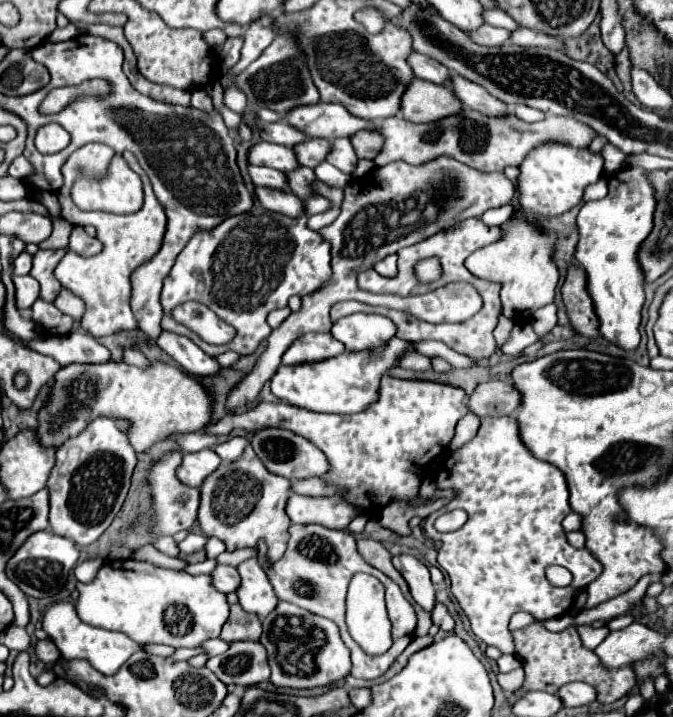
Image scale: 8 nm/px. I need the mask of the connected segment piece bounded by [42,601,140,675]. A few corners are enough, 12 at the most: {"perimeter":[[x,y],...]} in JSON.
{"perimeter":[[54,603],[42,629],[64,659],[114,675],[140,645],[92,627],[74,603]]}

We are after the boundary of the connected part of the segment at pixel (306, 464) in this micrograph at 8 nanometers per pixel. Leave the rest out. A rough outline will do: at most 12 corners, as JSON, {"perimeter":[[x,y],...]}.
{"perimeter":[[260,429],[250,443],[286,479],[328,469],[316,445],[288,429]]}

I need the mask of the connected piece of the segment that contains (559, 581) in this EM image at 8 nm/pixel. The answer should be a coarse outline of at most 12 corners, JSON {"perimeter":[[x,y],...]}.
{"perimeter":[[548,567],[552,585],[570,585],[572,575],[564,567]]}

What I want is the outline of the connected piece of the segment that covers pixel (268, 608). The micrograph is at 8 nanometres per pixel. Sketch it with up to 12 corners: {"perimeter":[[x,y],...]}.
{"perimeter":[[256,557],[238,565],[236,589],[246,613],[260,619],[278,603]]}

